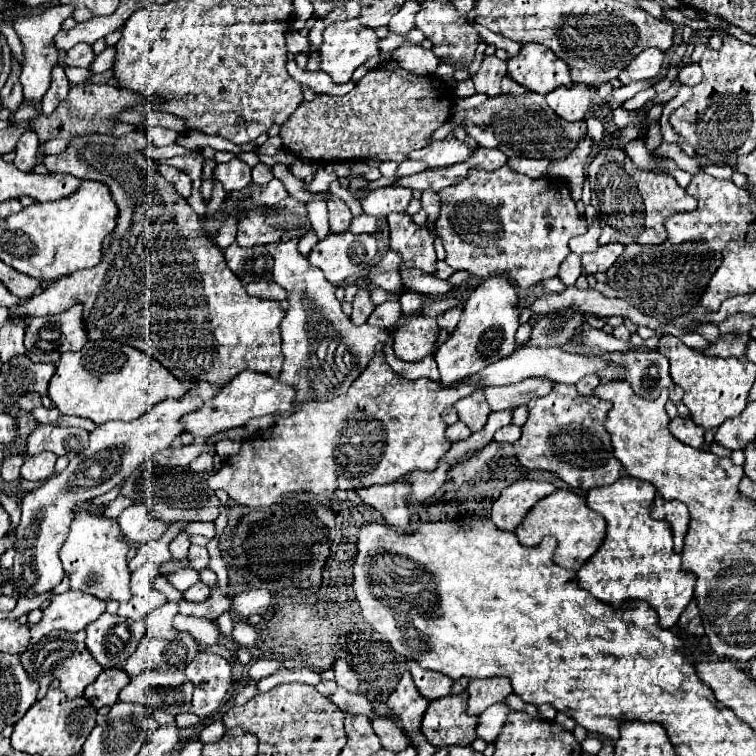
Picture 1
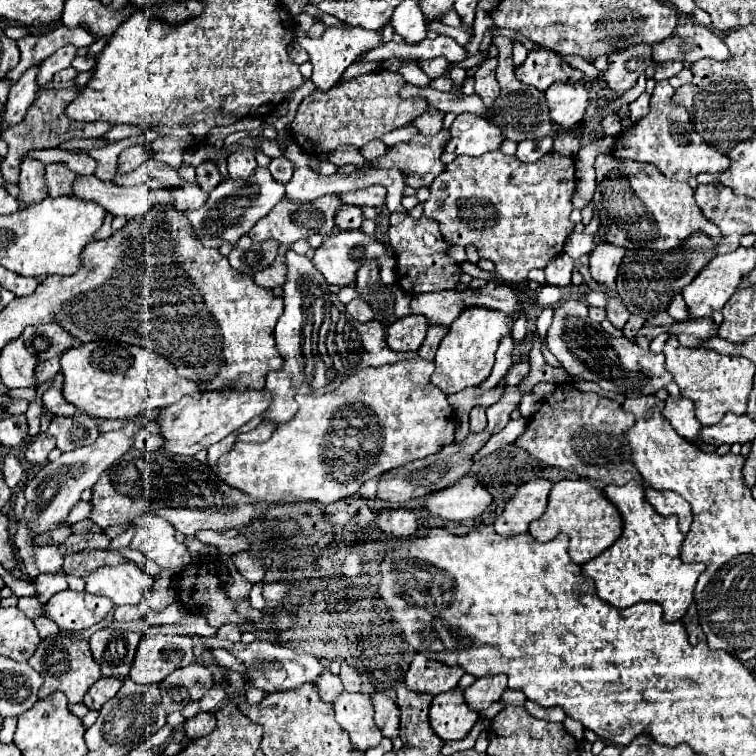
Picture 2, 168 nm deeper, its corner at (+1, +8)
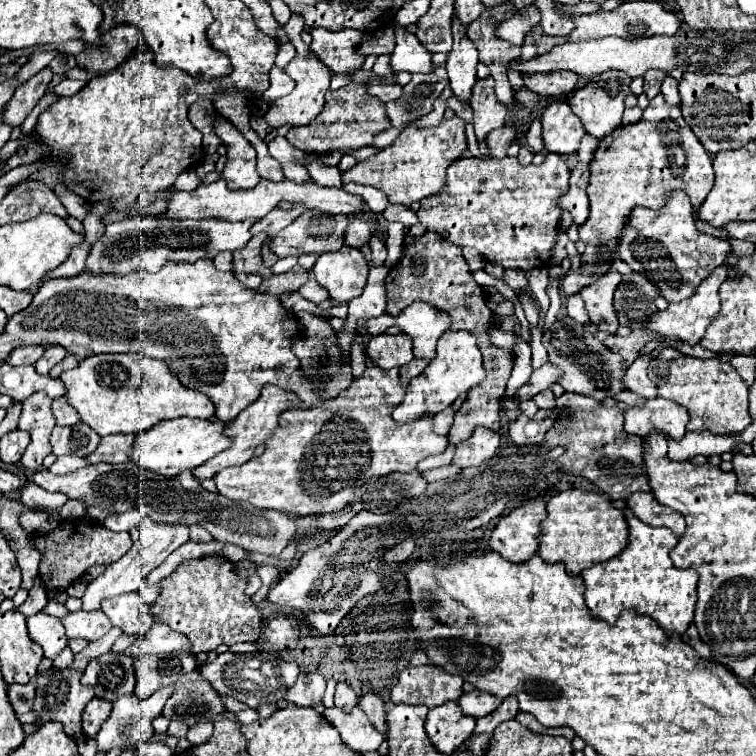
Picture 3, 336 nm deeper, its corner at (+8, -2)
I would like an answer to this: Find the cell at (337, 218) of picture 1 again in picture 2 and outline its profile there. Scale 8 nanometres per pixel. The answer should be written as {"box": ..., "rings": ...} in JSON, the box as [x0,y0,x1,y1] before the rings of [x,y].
{"box":[336,205,364,231],"rings":[[[342,205],[340,213],[336,215],[336,225],[342,231],[346,231],[346,229],[360,229],[362,221],[364,221],[362,209],[356,207],[356,205]]]}

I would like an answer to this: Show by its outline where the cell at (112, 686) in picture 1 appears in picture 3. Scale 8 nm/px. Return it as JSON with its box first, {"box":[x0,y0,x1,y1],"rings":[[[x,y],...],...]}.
{"box":[83,697,111,737],"rings":[[[93,697],[93,699],[87,703],[85,711],[83,711],[83,731],[85,731],[89,737],[95,737],[97,731],[101,729],[101,725],[105,723],[105,719],[109,717],[109,713],[111,713],[111,703]]]}

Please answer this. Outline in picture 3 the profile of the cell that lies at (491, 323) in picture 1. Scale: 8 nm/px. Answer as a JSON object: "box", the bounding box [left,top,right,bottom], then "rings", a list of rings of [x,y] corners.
{"box":[395,331,485,421],"rings":[[[445,331],[437,343],[437,357],[429,367],[407,385],[405,399],[395,407],[395,421],[411,421],[421,415],[435,415],[449,407],[461,393],[479,385],[485,379],[483,357],[477,347],[477,337],[469,331]]]}

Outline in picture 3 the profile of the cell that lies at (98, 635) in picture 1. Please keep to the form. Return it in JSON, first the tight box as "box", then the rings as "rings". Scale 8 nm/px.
{"box":[81,651,137,701],"rings":[[[107,651],[105,655],[93,659],[85,669],[81,683],[95,689],[95,697],[115,701],[119,695],[135,691],[137,673],[133,669],[133,657]]]}

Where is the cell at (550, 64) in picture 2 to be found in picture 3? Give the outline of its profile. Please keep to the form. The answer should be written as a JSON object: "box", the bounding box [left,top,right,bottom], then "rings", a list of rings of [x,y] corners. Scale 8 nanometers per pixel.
{"box":[523,71,579,97],"rings":[[[553,71],[553,73],[531,73],[523,75],[527,89],[541,97],[565,97],[575,91],[579,77],[571,71]]]}

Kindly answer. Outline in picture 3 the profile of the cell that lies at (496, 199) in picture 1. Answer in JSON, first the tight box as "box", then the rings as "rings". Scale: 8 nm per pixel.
{"box":[417,153,571,273],"rings":[[[549,153],[543,163],[527,167],[519,165],[513,157],[505,157],[501,161],[483,157],[459,159],[447,169],[445,187],[435,197],[421,201],[417,217],[419,223],[423,223],[429,231],[441,235],[445,241],[459,247],[469,245],[493,265],[501,265],[503,269],[519,269],[527,273],[549,265],[561,219],[557,199],[569,189],[569,175],[571,171],[567,163],[561,159],[561,155],[553,153]]]}

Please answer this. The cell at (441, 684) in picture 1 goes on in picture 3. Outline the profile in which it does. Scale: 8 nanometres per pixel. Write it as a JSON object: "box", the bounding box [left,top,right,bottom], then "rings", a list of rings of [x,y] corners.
{"box":[391,665,463,707],"rings":[[[409,665],[399,675],[397,685],[391,689],[393,703],[437,707],[447,701],[457,701],[463,693],[463,679],[449,675],[431,665]]]}

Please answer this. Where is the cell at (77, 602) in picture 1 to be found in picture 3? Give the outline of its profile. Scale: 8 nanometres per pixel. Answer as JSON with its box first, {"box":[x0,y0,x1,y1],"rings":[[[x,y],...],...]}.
{"box":[61,611,111,641],"rings":[[[73,611],[67,613],[61,619],[63,627],[67,629],[67,637],[75,639],[87,639],[87,641],[95,641],[99,637],[103,637],[109,629],[111,629],[111,621],[107,619],[107,615],[103,611]]]}

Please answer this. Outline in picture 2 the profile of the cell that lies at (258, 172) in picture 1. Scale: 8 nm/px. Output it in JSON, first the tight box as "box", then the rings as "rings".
{"box":[267,156,294,184],"rings":[[[283,156],[272,159],[267,167],[274,179],[283,184],[288,183],[294,173],[293,164]]]}

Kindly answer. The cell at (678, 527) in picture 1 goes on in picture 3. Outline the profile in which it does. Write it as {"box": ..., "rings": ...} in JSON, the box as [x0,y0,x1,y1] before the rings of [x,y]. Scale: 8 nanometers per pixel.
{"box":[625,493,685,537],"rings":[[[633,493],[625,503],[643,523],[651,527],[669,527],[677,537],[685,533],[685,517],[671,507],[657,503],[653,493]]]}

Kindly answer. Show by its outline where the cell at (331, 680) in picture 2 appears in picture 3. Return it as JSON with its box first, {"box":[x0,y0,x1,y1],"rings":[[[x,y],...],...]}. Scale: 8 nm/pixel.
{"box":[283,671,325,707],"rings":[[[313,671],[313,673],[299,675],[297,683],[289,687],[283,699],[299,707],[315,707],[323,703],[323,695],[325,695],[325,679],[321,673]]]}

